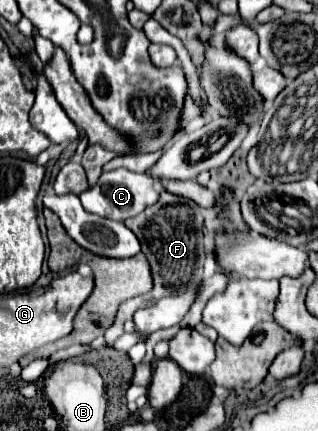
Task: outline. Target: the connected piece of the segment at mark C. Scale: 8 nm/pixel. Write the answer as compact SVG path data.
M114 169L114 171L106 171L100 175L96 187L88 189L86 193L78 195L84 209L96 215L104 215L116 221L124 221L128 217L134 217L138 213L142 213L146 207L150 207L152 203L156 203L158 199L158 191L154 189L154 179L142 173L132 173L128 169Z

